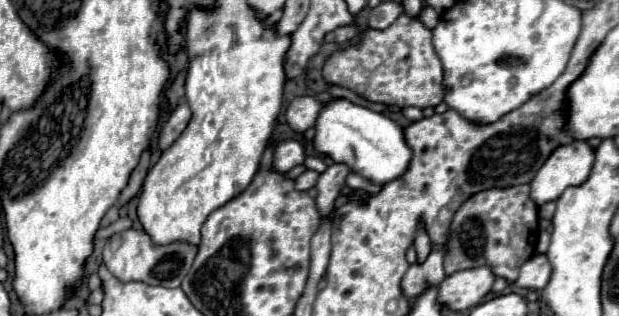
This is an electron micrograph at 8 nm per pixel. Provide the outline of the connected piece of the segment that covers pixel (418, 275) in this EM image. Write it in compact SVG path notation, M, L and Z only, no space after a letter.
M435 249L423 265L411 265L401 281L401 291L407 299L415 299L427 285L439 285L445 279L443 249Z

